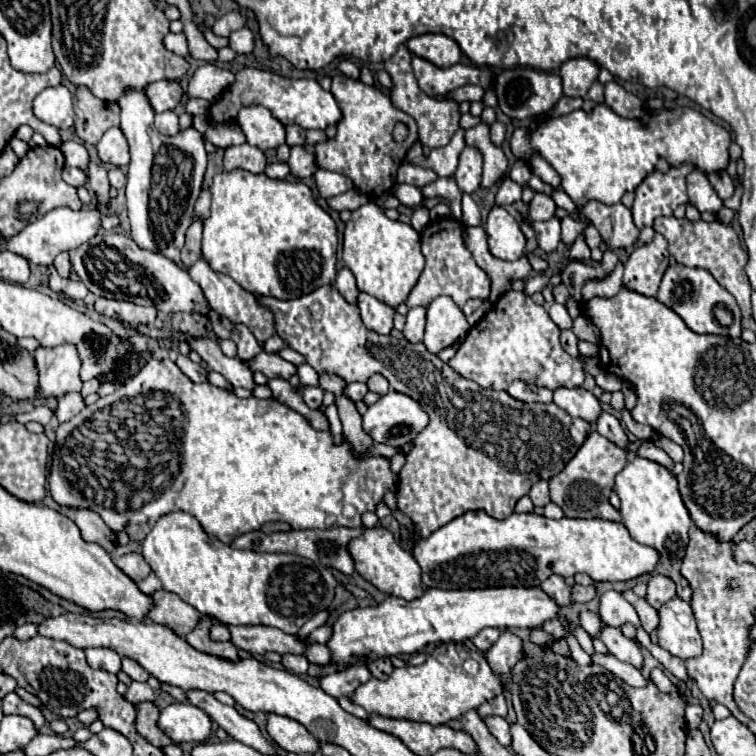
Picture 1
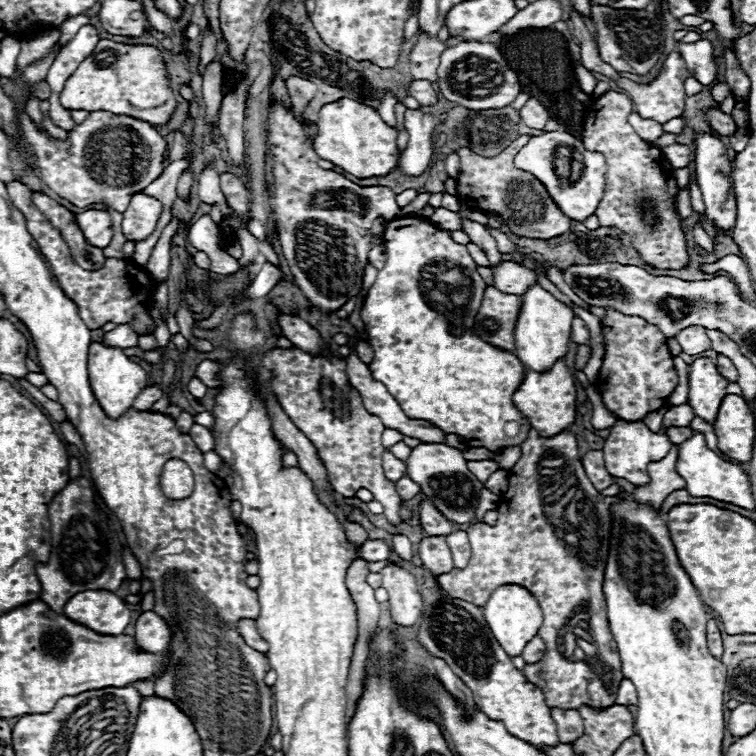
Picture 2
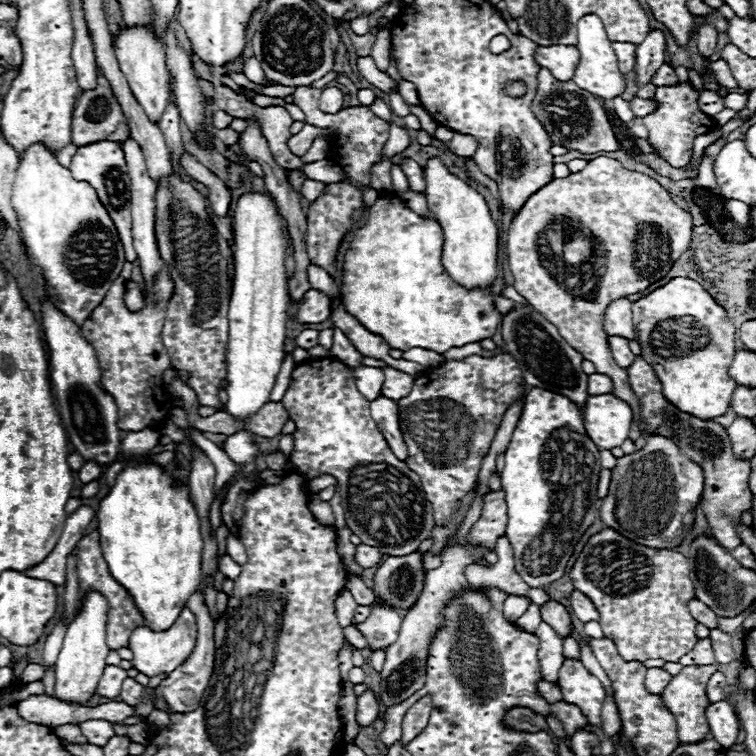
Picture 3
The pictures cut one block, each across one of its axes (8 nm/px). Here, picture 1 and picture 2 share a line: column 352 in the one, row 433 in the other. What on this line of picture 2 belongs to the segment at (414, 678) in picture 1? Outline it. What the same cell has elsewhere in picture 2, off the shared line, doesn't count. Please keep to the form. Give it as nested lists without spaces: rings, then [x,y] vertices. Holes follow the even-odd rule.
[[[694,432],[692,438],[684,440],[682,444],[678,444],[678,462],[676,462],[676,470],[680,472],[680,476],[684,476],[686,480],[686,490],[696,496],[696,498],[714,498],[720,502],[730,502],[736,504],[740,508],[746,510],[754,510],[754,496],[750,490],[750,482],[748,476],[734,464],[722,460],[720,456],[716,456],[704,442],[704,434]]]

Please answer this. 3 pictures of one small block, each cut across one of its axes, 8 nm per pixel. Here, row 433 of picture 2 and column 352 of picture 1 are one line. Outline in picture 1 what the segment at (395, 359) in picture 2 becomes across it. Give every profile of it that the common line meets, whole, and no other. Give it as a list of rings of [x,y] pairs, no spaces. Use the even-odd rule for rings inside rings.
[[[158,348],[152,352],[152,358],[146,362],[146,366],[132,378],[128,378],[114,394],[100,398],[98,402],[86,406],[78,416],[64,422],[56,430],[56,448],[52,456],[52,470],[48,476],[48,490],[52,498],[60,506],[70,508],[90,508],[100,514],[100,518],[114,530],[114,532],[126,532],[132,542],[142,542],[146,534],[152,530],[154,522],[174,510],[184,510],[196,516],[196,520],[202,524],[202,528],[222,540],[224,544],[230,544],[234,538],[238,538],[244,532],[260,530],[266,522],[288,522],[294,530],[306,530],[306,528],[362,528],[362,514],[364,512],[376,512],[376,506],[384,502],[384,492],[396,492],[398,490],[398,474],[390,468],[390,460],[384,456],[370,456],[370,458],[358,458],[358,452],[354,452],[352,444],[348,440],[342,440],[340,444],[334,442],[330,430],[314,430],[306,416],[298,414],[284,402],[276,398],[260,400],[260,398],[238,398],[232,392],[224,388],[216,388],[208,382],[196,384],[192,382],[182,370],[168,358],[166,348]]]

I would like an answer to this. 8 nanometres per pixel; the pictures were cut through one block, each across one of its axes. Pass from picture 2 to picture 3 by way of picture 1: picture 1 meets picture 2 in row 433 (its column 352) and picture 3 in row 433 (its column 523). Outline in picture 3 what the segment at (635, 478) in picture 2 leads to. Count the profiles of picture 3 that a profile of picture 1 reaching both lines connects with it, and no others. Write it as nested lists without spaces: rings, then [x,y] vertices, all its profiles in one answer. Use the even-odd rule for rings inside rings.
[[[612,394],[590,396],[582,412],[586,434],[600,450],[622,446],[632,424],[632,410]]]

